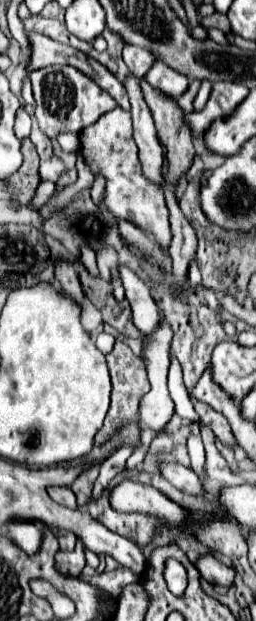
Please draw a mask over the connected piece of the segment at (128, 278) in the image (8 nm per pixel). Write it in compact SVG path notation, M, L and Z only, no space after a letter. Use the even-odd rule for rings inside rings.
M119 264L119 278L125 288L125 298L133 312L133 324L137 330L149 334L153 326L157 326L157 318L161 318L157 304L151 298L149 286L125 264Z

